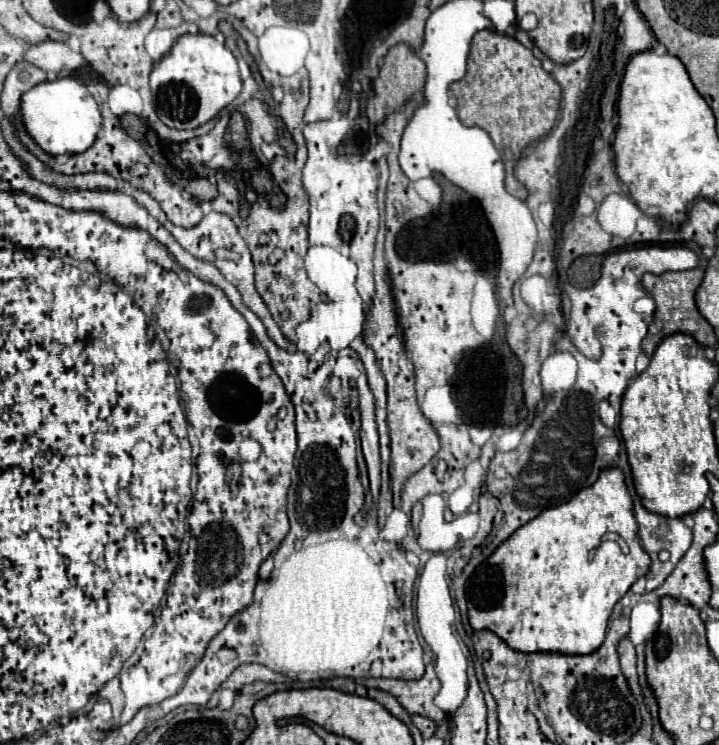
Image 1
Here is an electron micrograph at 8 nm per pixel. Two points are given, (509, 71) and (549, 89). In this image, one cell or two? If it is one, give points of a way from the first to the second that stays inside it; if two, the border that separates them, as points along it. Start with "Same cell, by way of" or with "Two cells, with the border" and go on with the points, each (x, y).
Same cell, by way of (507, 76), (528, 88)

